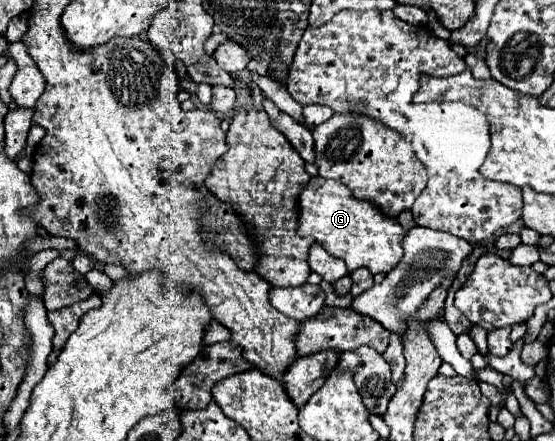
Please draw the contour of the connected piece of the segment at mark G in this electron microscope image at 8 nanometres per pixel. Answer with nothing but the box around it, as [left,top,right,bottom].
[297,175,405,275]

